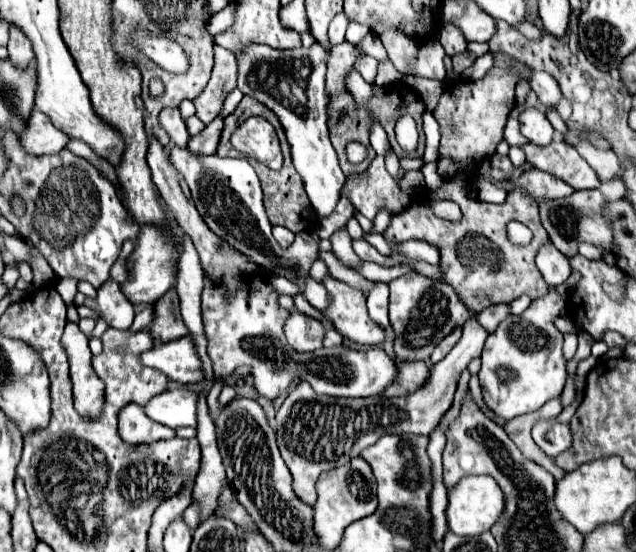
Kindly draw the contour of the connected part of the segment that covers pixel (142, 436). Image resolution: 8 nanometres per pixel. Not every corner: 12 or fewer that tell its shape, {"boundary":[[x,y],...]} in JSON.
{"boundary":[[128,403],[118,413],[118,435],[128,445],[172,439],[174,429]]}

